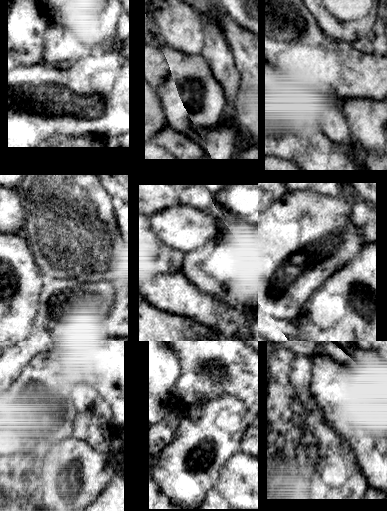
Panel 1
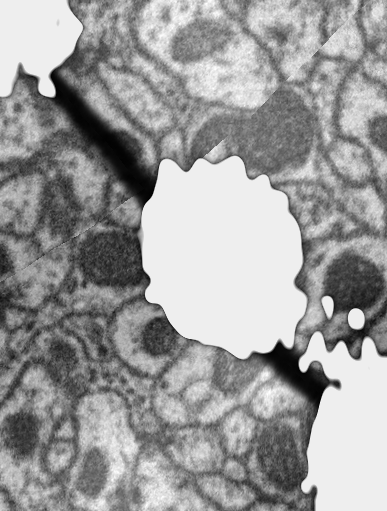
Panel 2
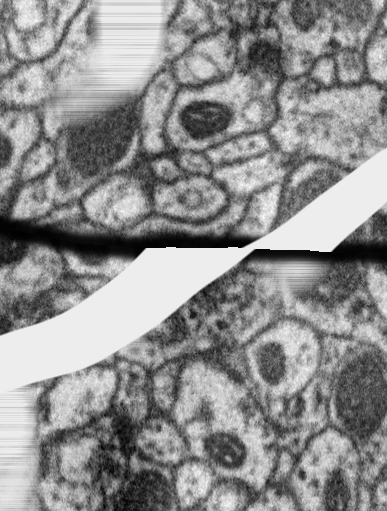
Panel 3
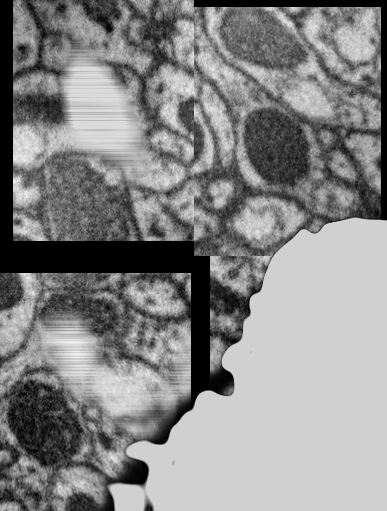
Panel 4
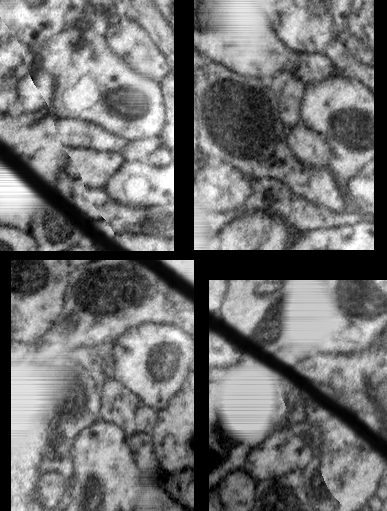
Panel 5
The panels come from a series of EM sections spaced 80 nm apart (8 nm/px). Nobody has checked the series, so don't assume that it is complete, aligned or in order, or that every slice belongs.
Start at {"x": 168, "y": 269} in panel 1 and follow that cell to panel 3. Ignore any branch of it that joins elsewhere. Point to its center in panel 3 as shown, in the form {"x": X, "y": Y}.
{"x": 263, "y": 213}

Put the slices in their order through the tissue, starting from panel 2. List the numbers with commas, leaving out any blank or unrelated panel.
2, 5, 3, 4, 1

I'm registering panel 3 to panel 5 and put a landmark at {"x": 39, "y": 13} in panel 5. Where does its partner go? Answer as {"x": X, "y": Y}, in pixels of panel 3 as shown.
{"x": 303, "y": 28}

